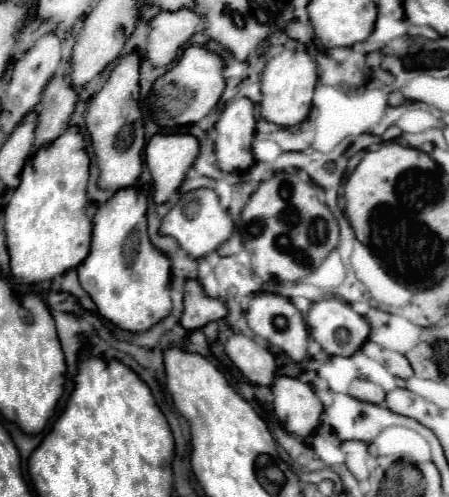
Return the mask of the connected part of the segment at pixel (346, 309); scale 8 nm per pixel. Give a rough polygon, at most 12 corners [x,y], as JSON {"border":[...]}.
{"border":[[339,298],[313,302],[311,338],[331,356],[355,354],[367,320]]}

